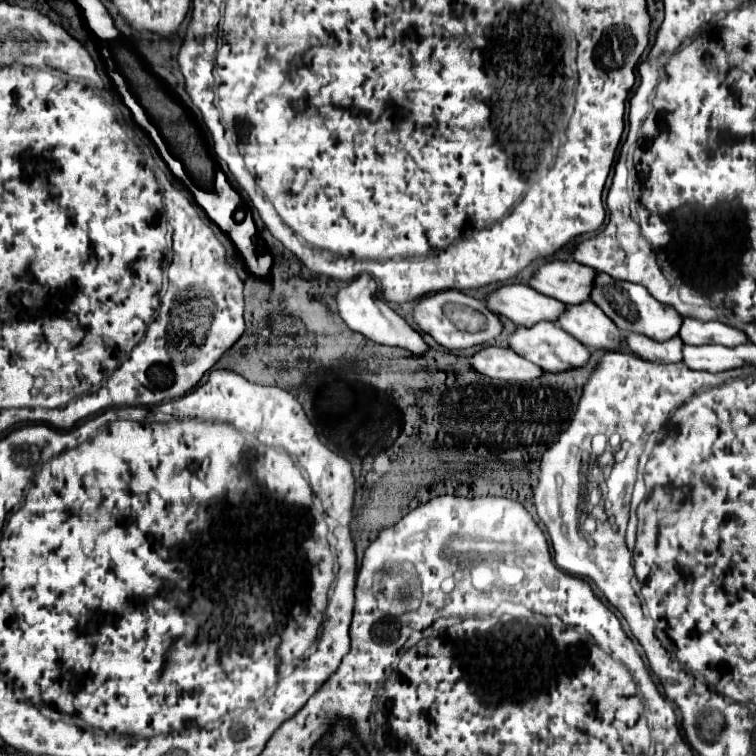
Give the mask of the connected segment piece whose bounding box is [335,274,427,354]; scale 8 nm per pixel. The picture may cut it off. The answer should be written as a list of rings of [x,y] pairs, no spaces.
[[[361,274],[359,278],[347,282],[343,288],[339,288],[335,294],[335,302],[337,302],[337,312],[339,312],[341,320],[351,330],[361,332],[369,340],[387,344],[387,346],[401,346],[415,354],[423,354],[427,350],[427,344],[423,342],[421,334],[417,330],[413,330],[399,314],[395,314],[381,298],[377,298],[377,284],[371,280],[369,274]]]

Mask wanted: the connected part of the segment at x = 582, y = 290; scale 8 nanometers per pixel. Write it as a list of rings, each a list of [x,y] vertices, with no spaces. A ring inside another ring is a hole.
[[[545,260],[527,280],[537,292],[551,296],[563,304],[579,304],[589,300],[595,270],[577,262]]]

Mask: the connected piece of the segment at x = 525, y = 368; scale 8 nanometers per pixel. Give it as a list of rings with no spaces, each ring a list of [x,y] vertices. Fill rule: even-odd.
[[[481,346],[473,356],[469,356],[469,364],[489,378],[507,382],[527,382],[543,374],[539,366],[523,360],[509,348],[499,346]]]

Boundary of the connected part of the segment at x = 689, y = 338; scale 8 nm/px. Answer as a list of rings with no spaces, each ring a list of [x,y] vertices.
[[[691,316],[683,318],[681,330],[679,330],[679,338],[683,340],[683,344],[689,346],[705,346],[705,344],[721,344],[721,346],[737,346],[737,344],[745,344],[747,336],[745,332],[731,328],[723,322],[703,322]]]

